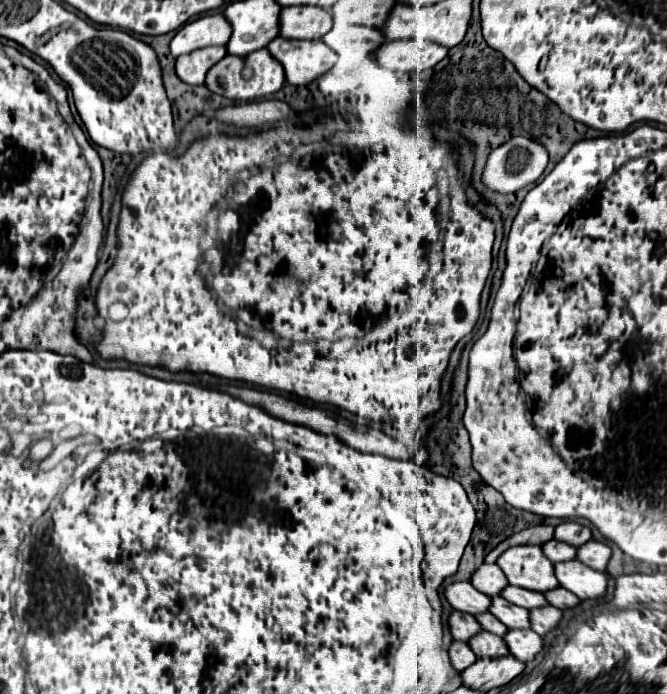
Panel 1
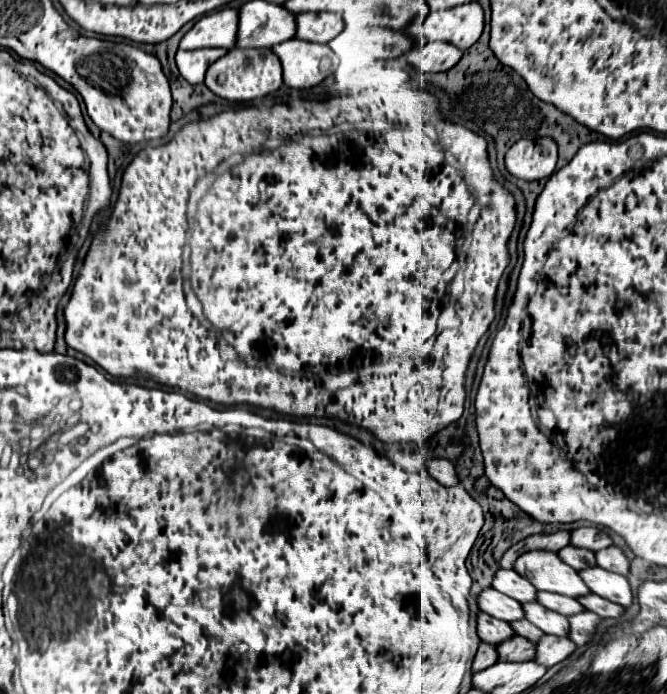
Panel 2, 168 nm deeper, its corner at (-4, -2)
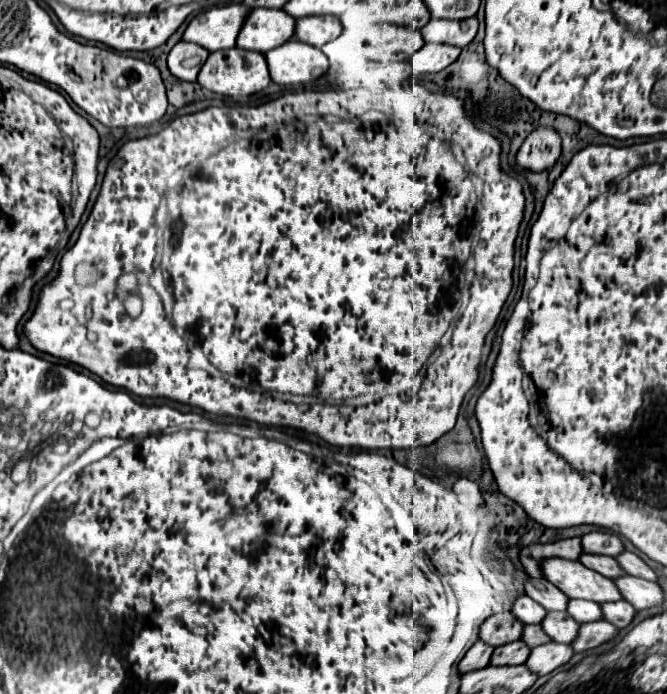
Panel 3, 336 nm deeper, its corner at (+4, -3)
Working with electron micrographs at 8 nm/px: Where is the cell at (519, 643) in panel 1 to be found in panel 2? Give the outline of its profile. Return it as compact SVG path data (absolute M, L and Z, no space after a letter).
M543 635L535 643L535 661L539 665L551 667L565 657L569 657L575 651L575 643L567 637L555 637L555 635Z

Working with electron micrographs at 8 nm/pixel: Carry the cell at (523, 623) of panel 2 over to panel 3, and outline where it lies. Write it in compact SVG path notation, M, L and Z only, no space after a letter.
M537 624L537 626L525 626L523 628L523 640L527 642L529 648L535 648L539 644L547 644L549 642L549 636L543 632L543 628Z

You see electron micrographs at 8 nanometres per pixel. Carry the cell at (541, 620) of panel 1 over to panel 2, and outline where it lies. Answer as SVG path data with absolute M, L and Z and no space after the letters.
M581 611L579 615L571 615L567 617L569 623L571 623L571 637L575 645L585 645L589 639L591 639L591 633L595 631L595 627L599 625L601 617L595 615L595 613L589 613L589 611Z

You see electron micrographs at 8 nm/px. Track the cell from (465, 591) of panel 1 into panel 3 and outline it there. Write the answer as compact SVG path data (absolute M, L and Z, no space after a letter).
M519 596L513 604L513 614L523 622L523 624L541 624L543 616L547 616L547 610L531 600L529 596Z

